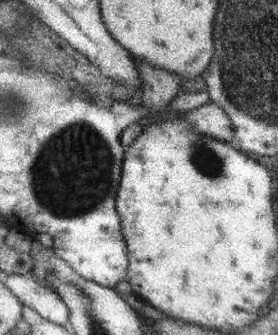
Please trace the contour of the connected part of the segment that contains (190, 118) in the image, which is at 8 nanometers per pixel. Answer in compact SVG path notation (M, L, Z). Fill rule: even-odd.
M209 102L195 110L183 113L187 124L193 129L208 135L208 138L215 138L228 143L235 139L235 130L223 111L216 103Z

